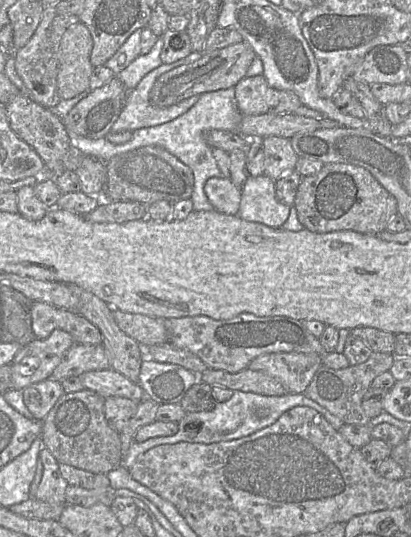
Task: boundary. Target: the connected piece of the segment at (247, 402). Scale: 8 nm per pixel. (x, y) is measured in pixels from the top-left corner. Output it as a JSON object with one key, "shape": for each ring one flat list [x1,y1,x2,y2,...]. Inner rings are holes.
{"shape":[[234,391,229,400,225,402,217,402,211,410,186,413,178,422,178,431,176,434,172,436,153,437,141,443,134,441,128,452,125,454,122,465,127,468,131,467,138,456,158,445,173,444,181,441,209,444,248,436,264,427,272,425,285,411,296,406,308,406,315,409,321,413,336,430,339,430,344,424,339,417,332,414,328,409,308,398,303,393,287,393,281,396,266,396,253,392],[261,408,269,410,268,415,263,418,258,417,256,414,257,410],[188,425,193,425,191,428,197,427,197,434,195,436,189,436]]}

